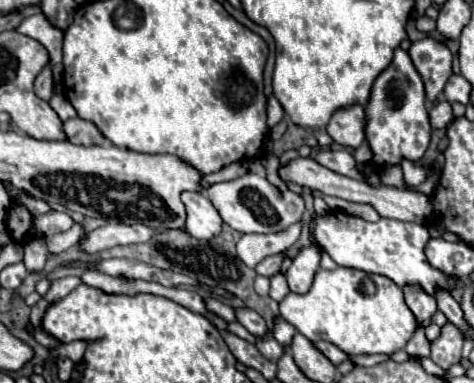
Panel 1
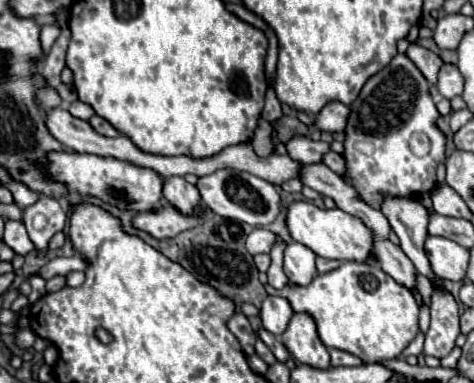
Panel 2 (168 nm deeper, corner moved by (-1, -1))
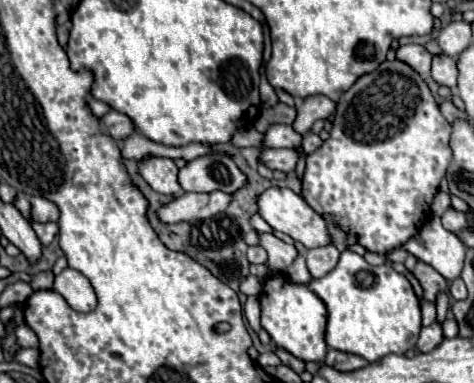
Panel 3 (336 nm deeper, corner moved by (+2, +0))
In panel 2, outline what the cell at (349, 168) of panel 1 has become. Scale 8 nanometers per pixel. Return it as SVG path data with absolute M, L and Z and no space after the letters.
M294 136L288 144L288 154L290 158L302 162L302 164L318 164L324 160L324 154L330 152L330 144L326 142L314 142L306 136Z

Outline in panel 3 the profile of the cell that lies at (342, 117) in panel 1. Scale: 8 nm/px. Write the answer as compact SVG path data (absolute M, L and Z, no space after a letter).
M311 95L303 99L303 105L297 109L293 129L297 133L307 133L317 119L329 119L335 111L335 103L325 95Z

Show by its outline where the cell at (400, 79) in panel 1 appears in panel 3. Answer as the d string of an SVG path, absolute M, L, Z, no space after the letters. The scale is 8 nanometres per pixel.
M385 61L381 63L373 73L367 73L363 77L359 77L355 81L355 85L351 89L347 89L339 101L337 101L337 111L333 115L333 123L331 123L331 131L329 131L329 139L323 141L323 145L319 149L315 149L313 153L307 155L305 159L305 173L301 177L301 197L307 201L307 205L319 213L321 217L329 215L333 219L333 223L337 227L341 227L347 235L355 235L357 243L363 245L367 251L373 253L389 253L393 249L403 247L415 233L419 233L419 229L423 227L423 223L427 221L427 217L431 217L431 203L435 193L439 191L439 183L445 177L445 171L451 163L451 147L449 147L449 135L451 135L451 123L441 115L427 83L405 63L401 61Z

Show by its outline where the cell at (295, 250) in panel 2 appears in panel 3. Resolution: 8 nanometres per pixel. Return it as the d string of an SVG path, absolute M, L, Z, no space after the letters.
M259 233L259 245L269 253L267 265L271 269L287 269L297 257L297 249L277 239L273 233Z

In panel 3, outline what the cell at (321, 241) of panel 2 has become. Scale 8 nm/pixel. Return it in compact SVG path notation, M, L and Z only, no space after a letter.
M269 187L265 189L259 197L257 197L257 207L259 207L259 215L275 229L275 231L283 231L287 233L293 241L301 241L307 249L315 247L315 245L329 245L331 237L327 231L327 223L323 221L321 215L317 215L305 201L301 195L293 193L287 187Z

